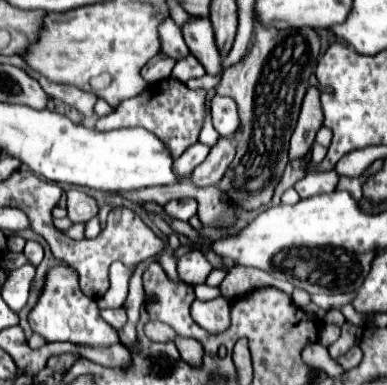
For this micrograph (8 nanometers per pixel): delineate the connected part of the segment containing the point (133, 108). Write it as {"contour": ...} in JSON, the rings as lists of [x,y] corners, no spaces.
{"contour":[[[162,79],[154,85],[148,85],[142,91],[142,95],[136,95],[120,103],[114,109],[114,113],[110,113],[108,117],[98,117],[94,127],[98,131],[112,131],[112,129],[122,129],[122,127],[144,127],[152,131],[168,147],[170,155],[176,159],[190,145],[198,141],[200,129],[204,125],[204,101],[206,101],[204,89],[194,91],[176,79]]]}

